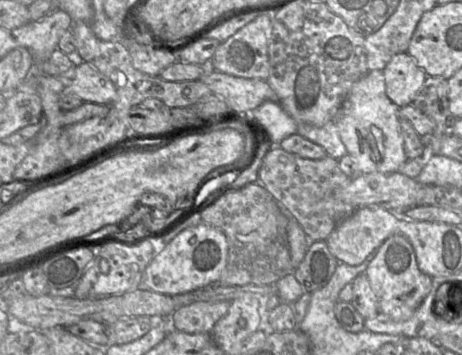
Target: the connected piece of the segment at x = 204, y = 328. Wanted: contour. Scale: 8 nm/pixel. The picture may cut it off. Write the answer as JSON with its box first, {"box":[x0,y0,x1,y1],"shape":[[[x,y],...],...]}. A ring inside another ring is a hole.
{"box":[169,301,229,334],"shape":[[[197,301],[176,309],[169,317],[170,330],[189,334],[211,333],[214,325],[229,311],[229,301]]]}

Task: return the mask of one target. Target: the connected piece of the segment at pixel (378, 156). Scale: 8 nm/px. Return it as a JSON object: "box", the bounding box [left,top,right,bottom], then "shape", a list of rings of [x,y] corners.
{"box":[335,70,408,174],"shape":[[[371,70],[356,81],[346,96],[335,120],[348,154],[355,160],[360,174],[393,173],[408,160],[400,131],[398,107],[387,97],[383,71]]]}

